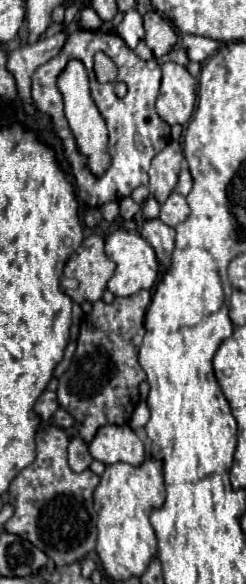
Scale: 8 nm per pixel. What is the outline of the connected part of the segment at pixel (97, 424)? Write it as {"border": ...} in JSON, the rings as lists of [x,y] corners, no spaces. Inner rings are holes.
{"border":[[[142,290],[140,294],[134,294],[128,298],[114,298],[114,302],[110,302],[110,304],[106,304],[104,300],[98,300],[98,302],[94,302],[92,312],[80,324],[78,348],[74,352],[70,368],[58,378],[56,394],[58,394],[60,406],[72,414],[78,436],[86,444],[92,442],[98,428],[102,428],[106,424],[116,424],[116,426],[126,424],[140,402],[139,385],[146,378],[146,374],[138,364],[138,348],[140,348],[142,336],[146,332],[144,316],[146,316],[150,302],[152,302],[152,296],[148,290]]]}

